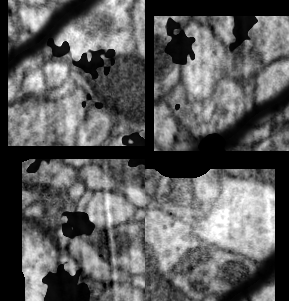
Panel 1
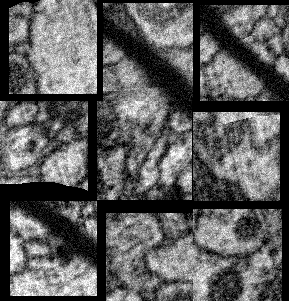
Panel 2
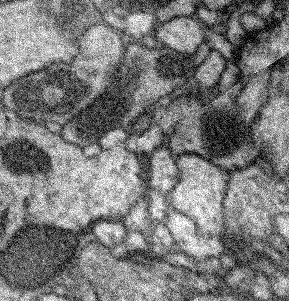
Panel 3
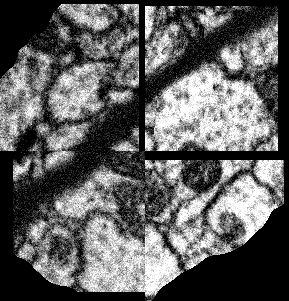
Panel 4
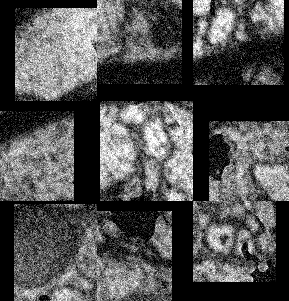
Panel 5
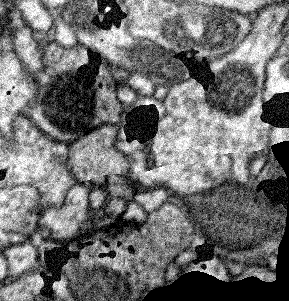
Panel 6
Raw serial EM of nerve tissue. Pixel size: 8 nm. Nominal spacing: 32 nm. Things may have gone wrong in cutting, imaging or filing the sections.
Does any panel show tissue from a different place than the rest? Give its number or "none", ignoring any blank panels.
none

